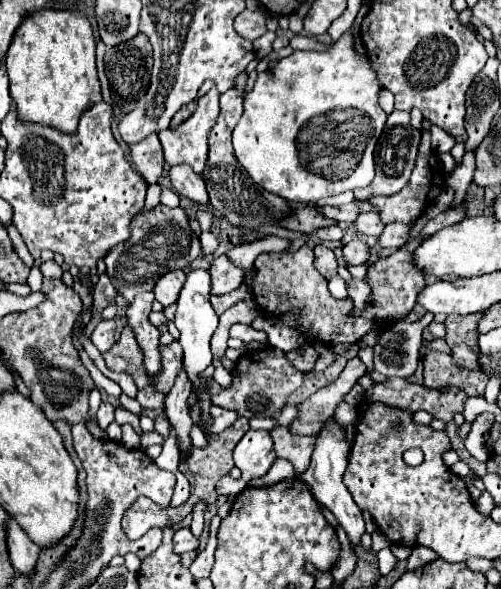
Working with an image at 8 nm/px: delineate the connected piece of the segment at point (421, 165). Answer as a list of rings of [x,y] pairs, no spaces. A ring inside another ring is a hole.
[[[425,118],[423,120],[423,130],[421,130],[421,144],[419,144],[419,156],[415,162],[415,170],[411,174],[411,182],[395,196],[391,198],[369,198],[369,204],[379,212],[381,220],[385,224],[389,222],[403,222],[403,224],[413,224],[427,206],[433,204],[433,200],[443,192],[445,188],[445,172],[441,168],[441,162],[437,156],[433,156],[431,148],[431,122]]]

